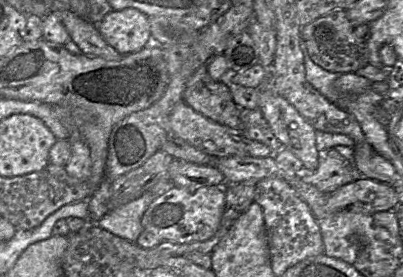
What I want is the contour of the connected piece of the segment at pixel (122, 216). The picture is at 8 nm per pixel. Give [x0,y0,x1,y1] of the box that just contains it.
[97,182,174,243]

